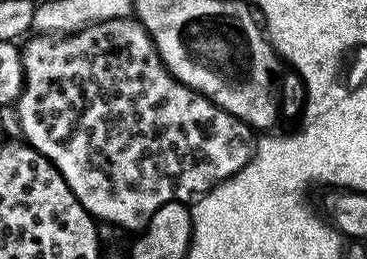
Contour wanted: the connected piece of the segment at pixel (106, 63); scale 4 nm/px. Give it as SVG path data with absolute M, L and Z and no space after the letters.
M127 18L100 22L79 32L71 32L68 36L34 34L21 45L20 51L22 53L23 81L22 93L16 101L16 109L18 108L18 124L22 127L21 139L40 154L44 154L44 158L48 158L48 162L52 162L52 166L56 166L56 170L60 170L64 182L68 182L72 194L76 194L80 206L84 206L84 210L88 210L95 221L107 220L108 223L115 224L118 228L142 230L165 203L190 202L203 196L206 192L213 190L220 182L235 176L250 160L250 155L254 153L255 129L240 122L240 118L228 114L220 106L213 104L208 97L201 96L196 90L181 84L166 69L152 38L137 19Z

